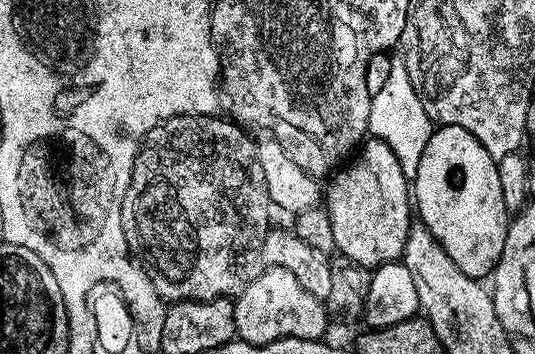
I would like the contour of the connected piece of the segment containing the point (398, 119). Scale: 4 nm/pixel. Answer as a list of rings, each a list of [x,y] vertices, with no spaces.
[[[393,58],[390,77],[383,83],[382,89],[378,89],[378,93],[372,96],[368,135],[390,145],[394,157],[398,157],[398,165],[402,165],[402,173],[412,181],[416,178],[418,161],[422,161],[426,141],[430,141],[433,130],[432,118],[426,113],[422,101],[418,101],[418,93],[414,93],[414,85],[410,85],[410,73],[406,73],[403,58]]]

